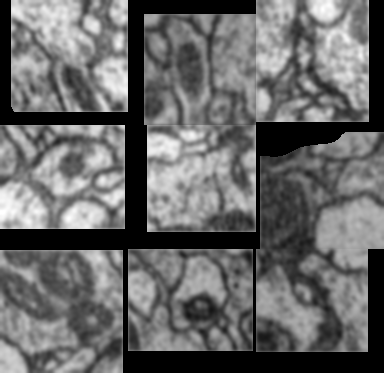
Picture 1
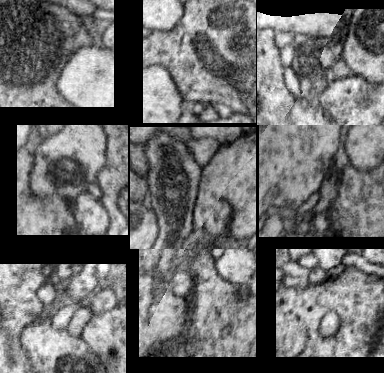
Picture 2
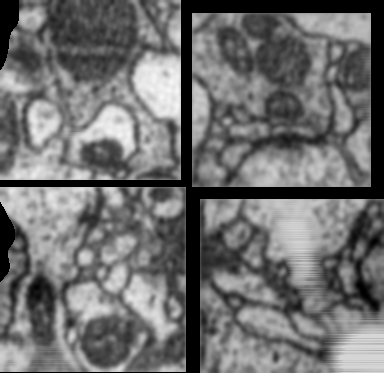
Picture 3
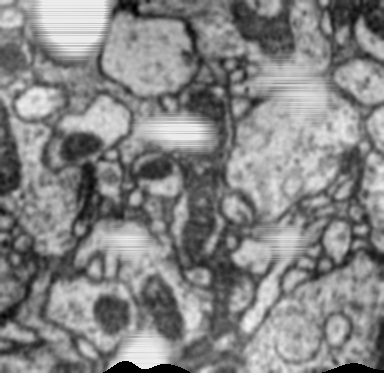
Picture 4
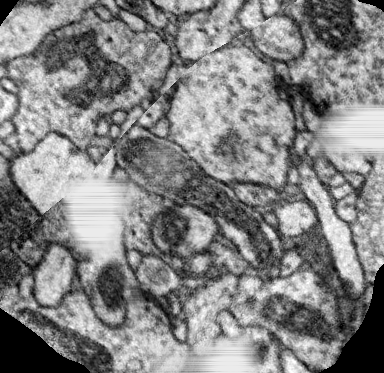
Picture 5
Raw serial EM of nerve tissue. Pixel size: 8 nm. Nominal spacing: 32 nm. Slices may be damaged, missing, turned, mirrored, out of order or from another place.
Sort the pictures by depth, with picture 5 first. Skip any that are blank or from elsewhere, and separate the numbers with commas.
5, 4, 2, 1, 3

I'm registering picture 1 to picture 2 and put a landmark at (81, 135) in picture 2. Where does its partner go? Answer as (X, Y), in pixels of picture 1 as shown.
(201, 276)

